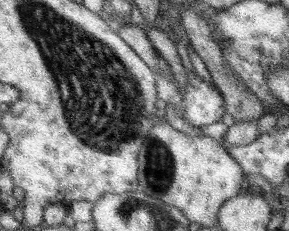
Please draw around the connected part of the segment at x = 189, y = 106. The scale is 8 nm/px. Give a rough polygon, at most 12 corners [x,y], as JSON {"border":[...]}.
{"border":[[187,75],[181,103],[194,128],[212,126],[226,112],[221,92]]}

